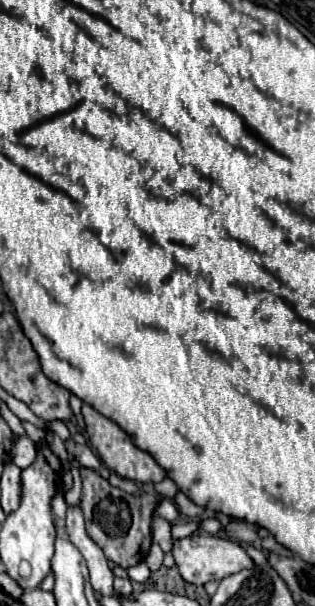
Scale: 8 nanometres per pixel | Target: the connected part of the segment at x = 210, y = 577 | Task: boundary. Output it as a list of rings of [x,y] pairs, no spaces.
[[[191,535],[191,537],[175,541],[173,557],[175,557],[177,569],[183,581],[193,583],[193,585],[205,585],[207,581],[219,581],[223,579],[223,575],[231,575],[235,571],[241,571],[243,567],[253,567],[251,557],[245,553],[245,549],[239,543],[221,539],[221,537],[211,537],[211,535]]]

